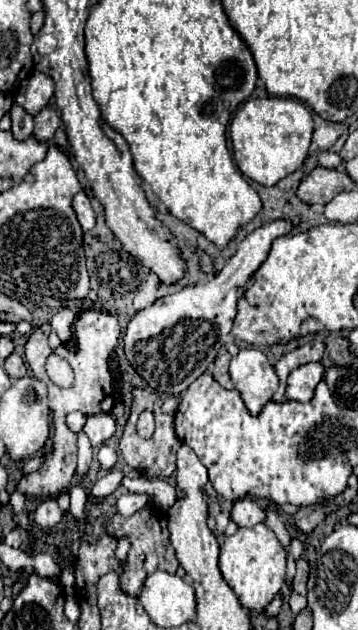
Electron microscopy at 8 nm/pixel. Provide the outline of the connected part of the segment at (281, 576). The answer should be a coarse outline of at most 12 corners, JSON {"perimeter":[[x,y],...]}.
{"perimeter":[[265,524],[221,546],[219,570],[245,610],[285,582],[285,550]]}

